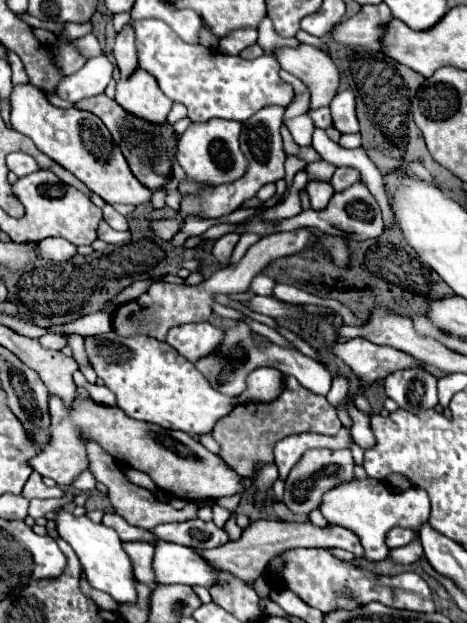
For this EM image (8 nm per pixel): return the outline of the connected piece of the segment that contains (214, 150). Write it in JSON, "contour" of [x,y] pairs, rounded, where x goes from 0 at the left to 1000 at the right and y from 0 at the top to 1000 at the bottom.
{"contour":[[[486,191],[409,197],[400,210],[388,217],[383,233],[379,233],[379,258],[392,268],[400,291],[478,297],[478,294],[499,294],[512,284],[520,284],[533,268],[533,258],[512,239],[516,204],[520,201],[512,194],[486,194]]]}

